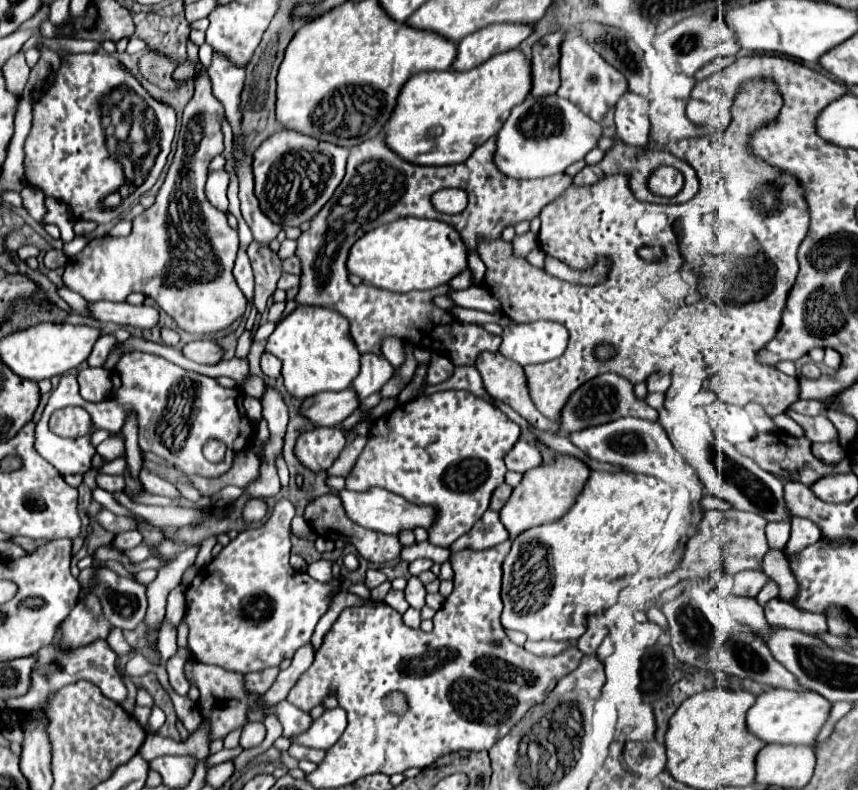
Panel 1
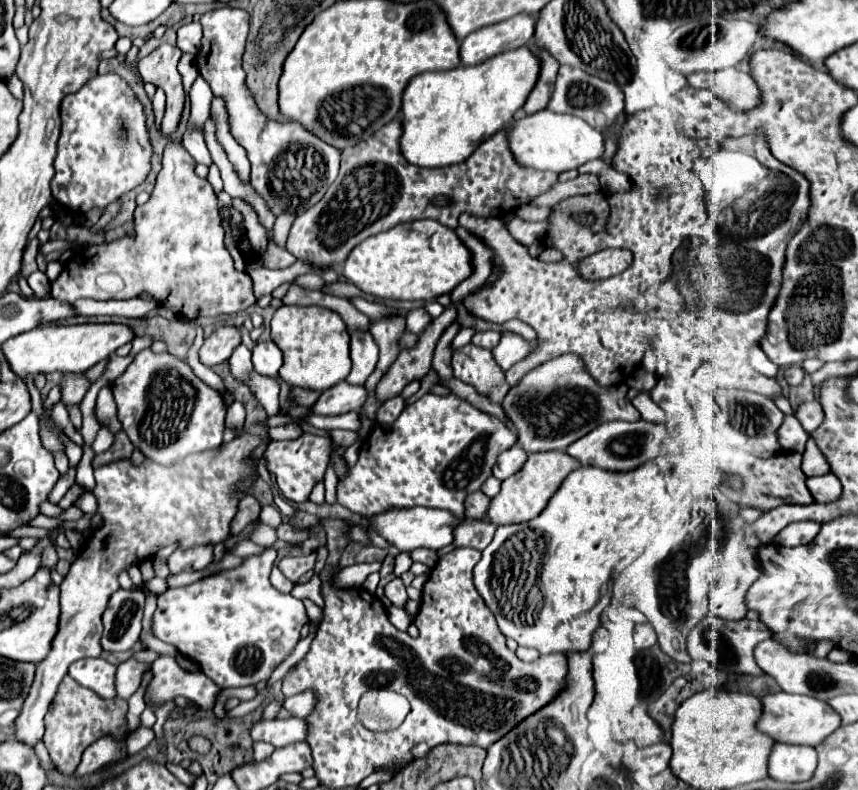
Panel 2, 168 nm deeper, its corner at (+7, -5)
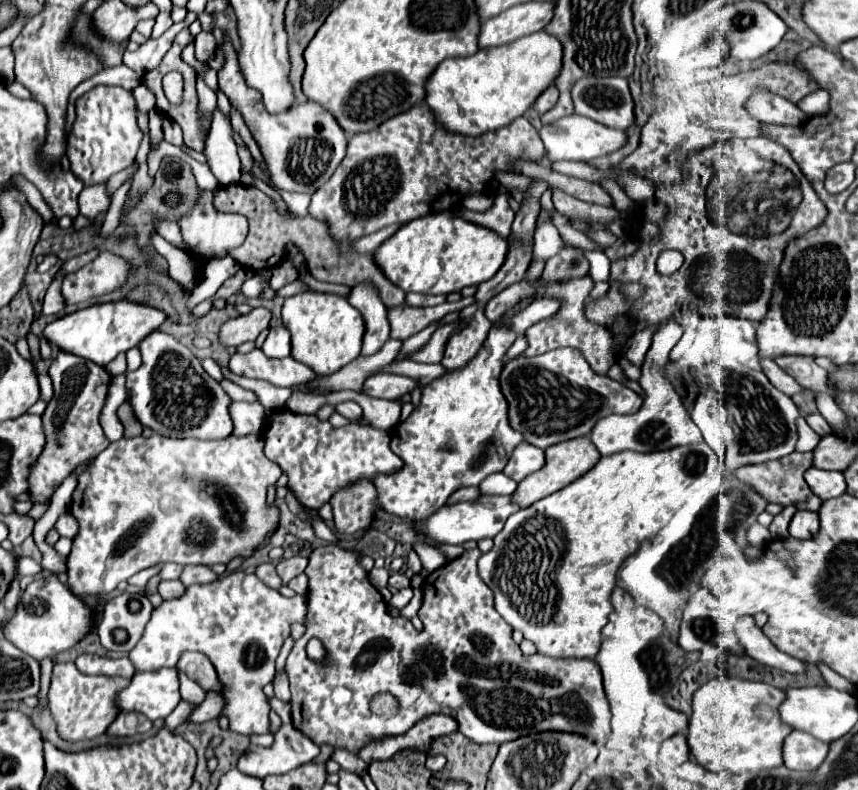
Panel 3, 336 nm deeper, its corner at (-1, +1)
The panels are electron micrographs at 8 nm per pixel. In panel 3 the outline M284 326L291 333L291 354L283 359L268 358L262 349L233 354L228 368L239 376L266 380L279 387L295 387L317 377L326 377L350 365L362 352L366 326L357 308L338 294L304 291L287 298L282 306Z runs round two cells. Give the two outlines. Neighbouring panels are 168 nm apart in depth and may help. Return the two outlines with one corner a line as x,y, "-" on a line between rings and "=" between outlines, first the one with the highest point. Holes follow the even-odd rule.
304,291
287,298
282,306
284,326
291,333
291,354
318,377
326,377
350,365
362,352
366,326
357,308
338,294
=
254,349
248,354
233,354
228,368
239,376
266,380
279,387
295,387
318,377
307,365
295,361
295,358
268,358
262,349

